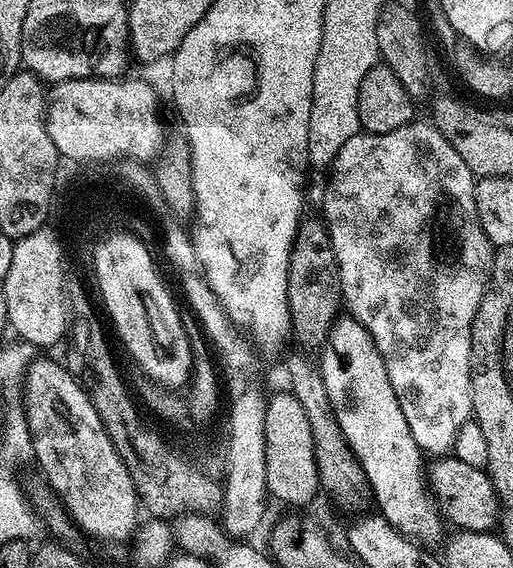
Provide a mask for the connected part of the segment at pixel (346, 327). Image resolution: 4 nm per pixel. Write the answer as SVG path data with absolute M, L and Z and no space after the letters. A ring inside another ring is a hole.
M340 315L320 355L318 368L326 383L326 395L346 443L366 475L371 496L376 496L375 508L404 537L432 547L446 530L446 522L426 476L425 454L410 435L410 423L398 407L398 395L394 395L386 363L370 331L351 315Z

